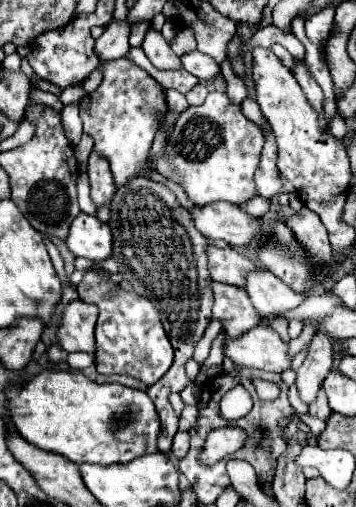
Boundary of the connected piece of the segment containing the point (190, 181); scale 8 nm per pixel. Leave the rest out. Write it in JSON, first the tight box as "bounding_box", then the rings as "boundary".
{"bounding_box":[157,92,263,204],"boundary":[[[209,92],[201,106],[191,106],[183,112],[169,136],[165,150],[157,156],[157,172],[167,176],[185,188],[187,196],[195,204],[211,204],[211,202],[233,202],[245,204],[257,196],[253,174],[257,170],[263,134],[259,126],[243,116],[239,104],[231,104],[227,94]]]}

